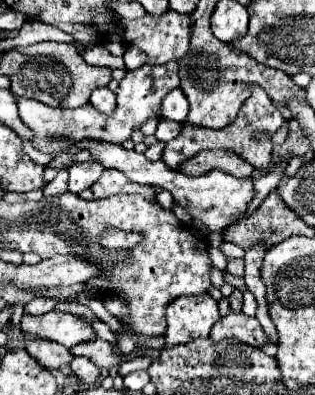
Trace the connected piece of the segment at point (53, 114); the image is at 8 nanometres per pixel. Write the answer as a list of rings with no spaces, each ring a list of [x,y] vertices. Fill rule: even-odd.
[[[171,61],[167,65],[143,65],[135,71],[127,71],[121,87],[117,91],[117,109],[111,117],[103,117],[95,107],[91,107],[89,103],[77,109],[57,109],[57,107],[49,107],[43,105],[39,101],[33,99],[17,99],[19,105],[19,115],[23,119],[23,123],[33,129],[35,133],[35,149],[43,151],[43,153],[61,153],[67,147],[73,147],[75,141],[91,137],[91,139],[103,139],[103,141],[111,141],[111,143],[121,143],[125,139],[131,137],[131,131],[135,127],[141,127],[145,123],[145,119],[159,115],[159,107],[161,107],[161,99],[173,91],[175,87],[179,87],[179,75],[177,75],[177,61]],[[57,135],[67,135],[67,141],[57,141]]]

